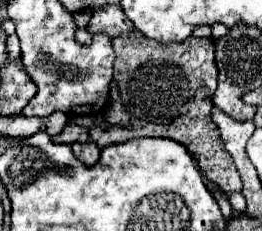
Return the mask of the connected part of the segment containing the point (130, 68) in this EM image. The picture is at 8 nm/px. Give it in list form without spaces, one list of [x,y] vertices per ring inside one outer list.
[[[128,31],[118,37],[114,37],[114,51],[116,51],[116,63],[114,63],[114,79],[120,85],[120,97],[128,99],[132,109],[132,125],[130,129],[120,129],[114,125],[108,125],[100,117],[100,127],[90,129],[90,139],[102,149],[112,143],[122,143],[134,137],[168,137],[192,151],[198,161],[200,169],[206,173],[208,179],[212,179],[222,191],[232,193],[242,189],[242,181],[238,175],[238,169],[234,167],[232,155],[226,151],[222,137],[218,135],[218,127],[212,121],[212,95],[216,91],[216,59],[214,59],[214,41],[208,37],[190,37],[182,43],[154,43],[154,39],[146,39],[140,31]]]

